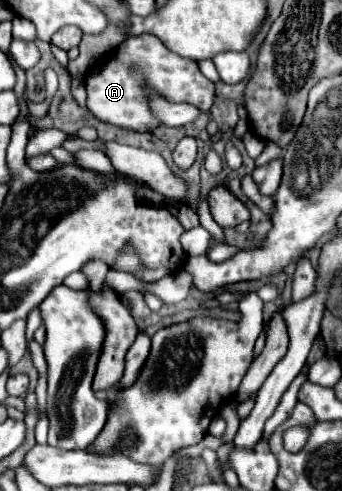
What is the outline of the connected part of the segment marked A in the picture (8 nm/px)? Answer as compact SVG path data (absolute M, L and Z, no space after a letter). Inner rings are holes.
M142 33L138 37L130 37L118 47L104 65L94 65L86 75L86 93L88 93L88 109L102 121L136 129L136 131L153 131L161 125L160 121L148 111L144 99L144 85L152 91L158 91L168 101L174 103L190 103L200 111L210 113L210 105L214 103L214 83L208 81L196 61L174 55L158 37L150 33Z

